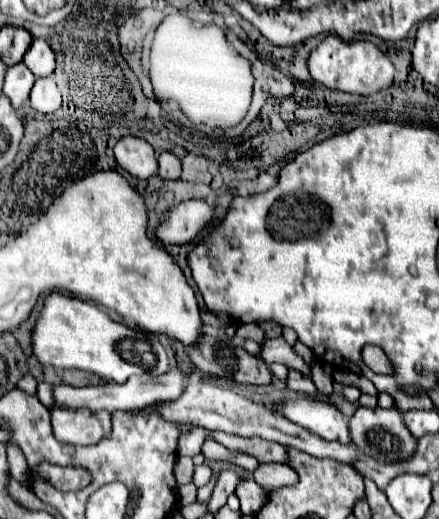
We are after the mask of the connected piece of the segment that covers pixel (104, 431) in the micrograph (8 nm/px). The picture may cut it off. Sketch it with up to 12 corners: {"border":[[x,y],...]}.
{"border":[[57,406],[57,440],[97,444],[111,434],[111,412]]}

